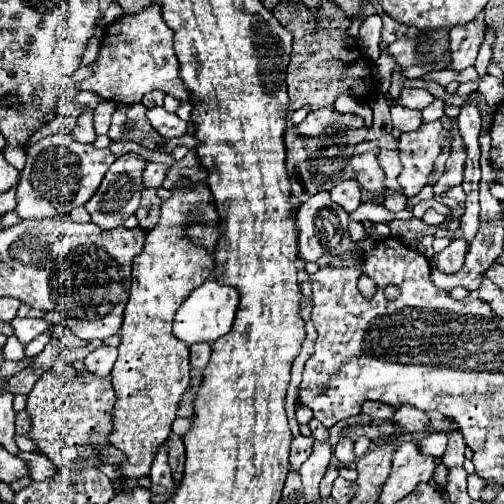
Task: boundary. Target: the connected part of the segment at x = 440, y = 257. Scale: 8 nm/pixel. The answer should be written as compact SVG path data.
M452 240L450 246L446 246L442 252L438 252L432 260L436 262L436 268L446 272L446 274L454 274L462 268L466 258L466 242L464 240Z

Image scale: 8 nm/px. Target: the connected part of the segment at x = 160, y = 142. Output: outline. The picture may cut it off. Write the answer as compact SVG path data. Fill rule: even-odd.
M136 104L136 106L128 108L126 132L124 132L122 140L134 140L134 142L142 144L144 148L170 154L172 148L176 148L180 144L180 140L164 140L162 136L158 136L158 132L154 132L154 128L150 128L150 124L146 124L144 114L146 114L146 108L142 104Z

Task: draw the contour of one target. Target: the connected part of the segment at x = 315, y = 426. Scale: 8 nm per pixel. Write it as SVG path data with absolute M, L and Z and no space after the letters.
M312 418L308 426L310 426L310 430L312 430L314 440L320 440L320 442L322 442L322 440L328 440L328 438L330 438L330 432L328 432L316 418Z

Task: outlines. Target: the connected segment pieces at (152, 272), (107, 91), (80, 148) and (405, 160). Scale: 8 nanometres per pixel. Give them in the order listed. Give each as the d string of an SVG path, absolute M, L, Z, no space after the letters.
M182 176L172 188L172 196L162 204L160 220L148 232L142 254L134 258L132 288L120 328L122 342L112 368L116 404L112 410L114 432L110 442L126 454L126 462L120 464L124 490L134 488L136 478L150 472L150 464L170 434L178 402L190 382L190 350L172 334L172 316L188 292L210 278L216 266L214 256L186 236L186 228L192 224L216 226L218 210L206 184L192 184L192 180Z
M154 2L140 12L124 14L104 28L104 38L96 60L90 64L92 74L76 84L76 90L88 90L116 104L136 104L144 94L162 90L180 102L192 102L190 90L180 78L180 64L174 52L174 32L168 28Z
M50 134L26 152L26 166L20 172L20 182L16 188L16 214L20 218L44 218L60 214L62 204L82 206L98 190L106 168L116 160L110 148L94 148L94 144L76 142L70 134Z
M438 120L422 122L420 128L400 136L398 152L404 170L398 176L398 182L408 198L426 184L432 172L434 160L440 154L440 128L442 124Z

